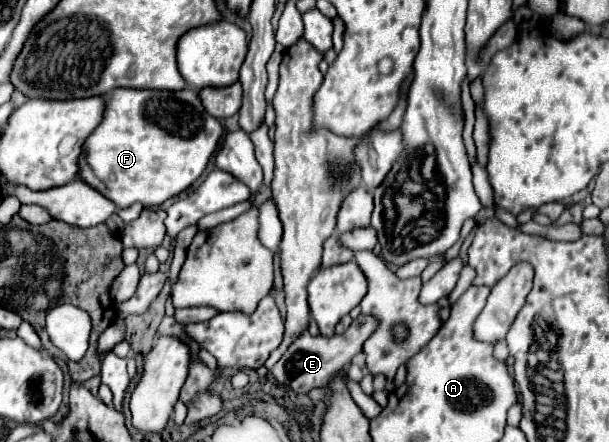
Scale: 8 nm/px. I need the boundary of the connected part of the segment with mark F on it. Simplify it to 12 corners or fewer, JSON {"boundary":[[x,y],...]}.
{"boundary":[[114,89],[80,177],[116,207],[200,179],[224,125],[196,89]]}

